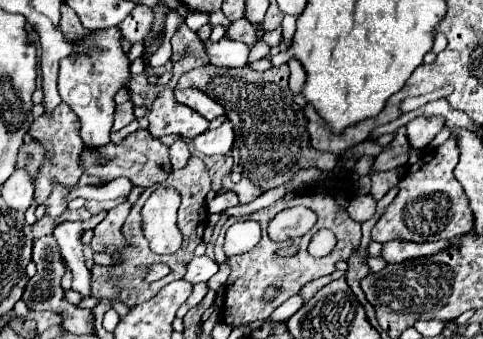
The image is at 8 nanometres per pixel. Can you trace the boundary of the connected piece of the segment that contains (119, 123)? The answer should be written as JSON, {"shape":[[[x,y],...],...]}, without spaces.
{"shape":[[[127,101],[127,103],[115,107],[115,123],[113,123],[113,131],[123,129],[125,125],[129,125],[129,123],[135,119],[133,109],[135,109],[135,105],[133,105],[131,101]]]}

